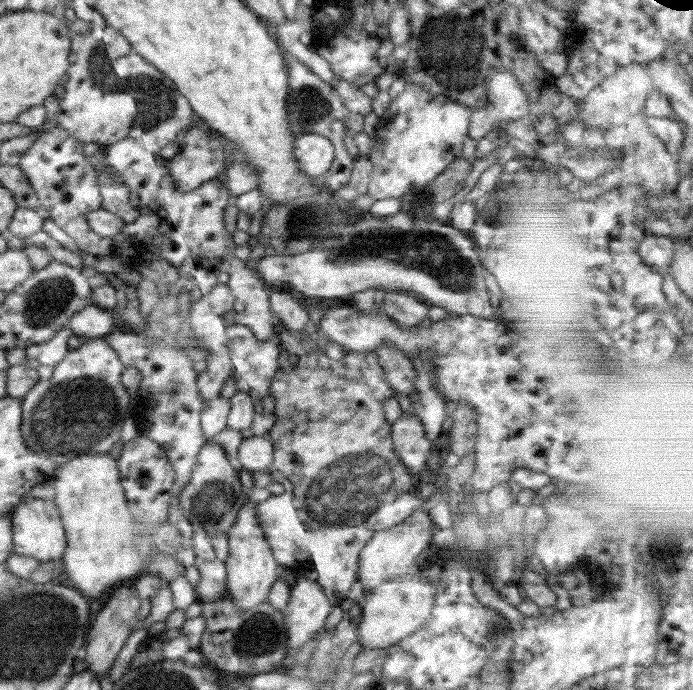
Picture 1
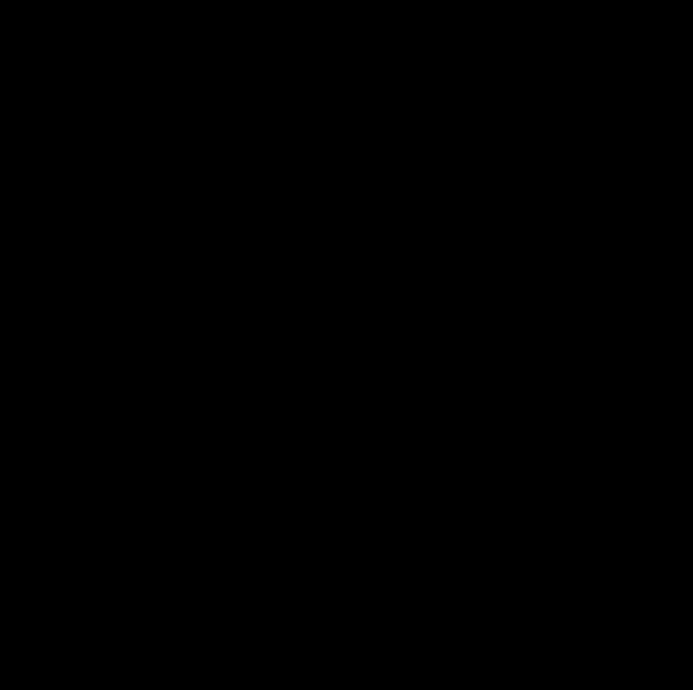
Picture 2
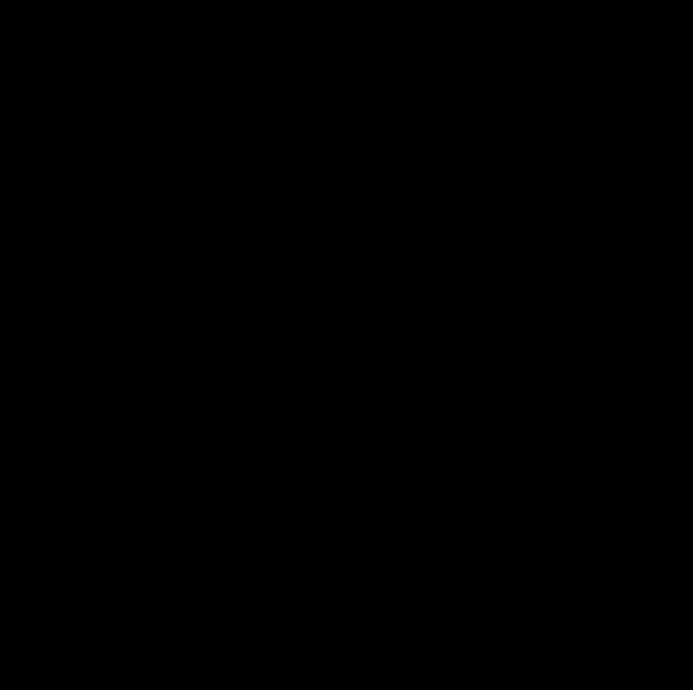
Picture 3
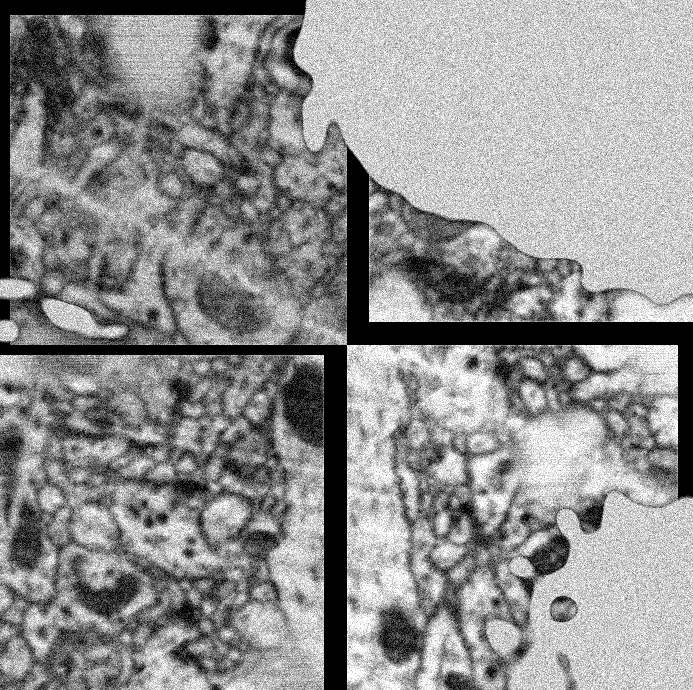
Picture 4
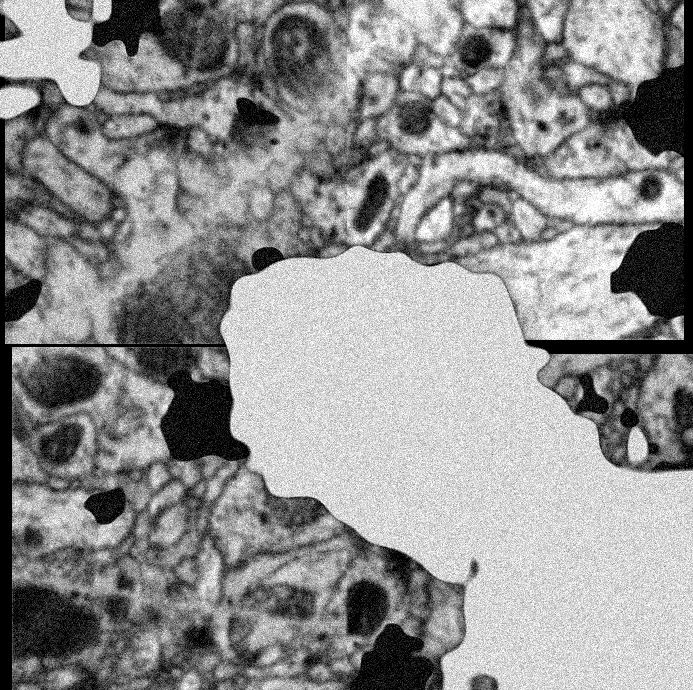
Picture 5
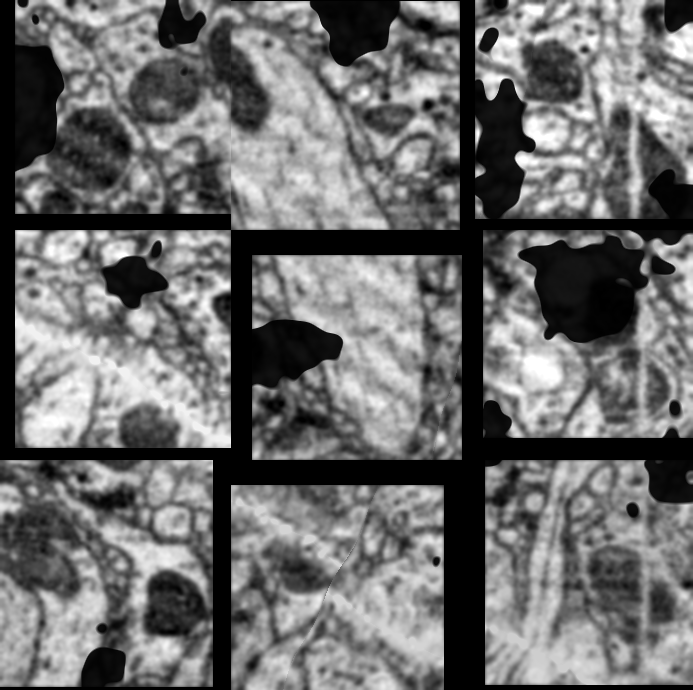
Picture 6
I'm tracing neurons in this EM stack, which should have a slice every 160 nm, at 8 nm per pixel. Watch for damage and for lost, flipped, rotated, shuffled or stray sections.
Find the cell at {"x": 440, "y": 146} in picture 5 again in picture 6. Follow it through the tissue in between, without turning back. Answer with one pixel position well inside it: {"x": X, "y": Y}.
{"x": 140, "y": 319}

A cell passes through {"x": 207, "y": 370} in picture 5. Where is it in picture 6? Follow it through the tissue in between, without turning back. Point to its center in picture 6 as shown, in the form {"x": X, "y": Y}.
{"x": 353, "y": 524}

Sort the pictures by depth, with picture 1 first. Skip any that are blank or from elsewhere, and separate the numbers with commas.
1, 5, 4, 6

